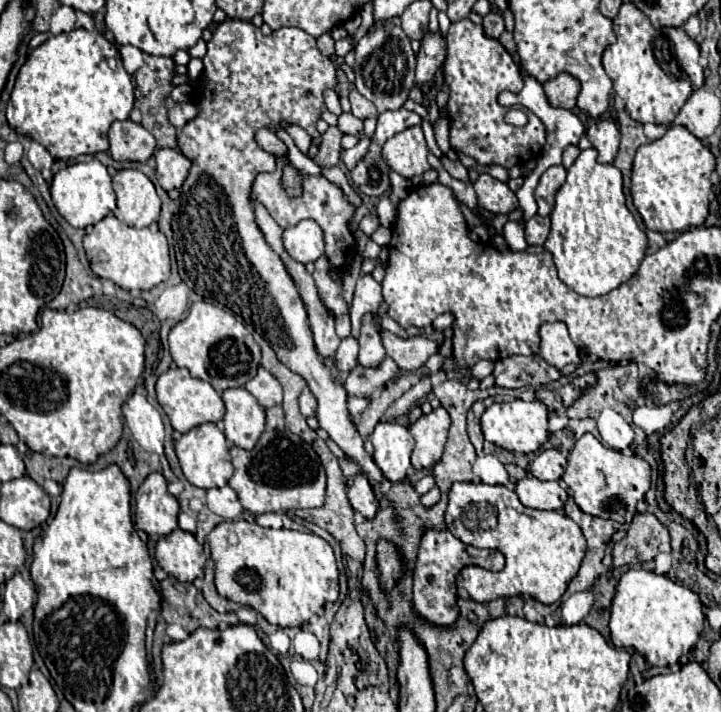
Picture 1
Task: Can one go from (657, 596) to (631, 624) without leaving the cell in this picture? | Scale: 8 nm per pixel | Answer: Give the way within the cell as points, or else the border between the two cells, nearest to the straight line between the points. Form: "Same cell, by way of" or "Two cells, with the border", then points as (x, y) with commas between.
Same cell, by way of (644, 600)

